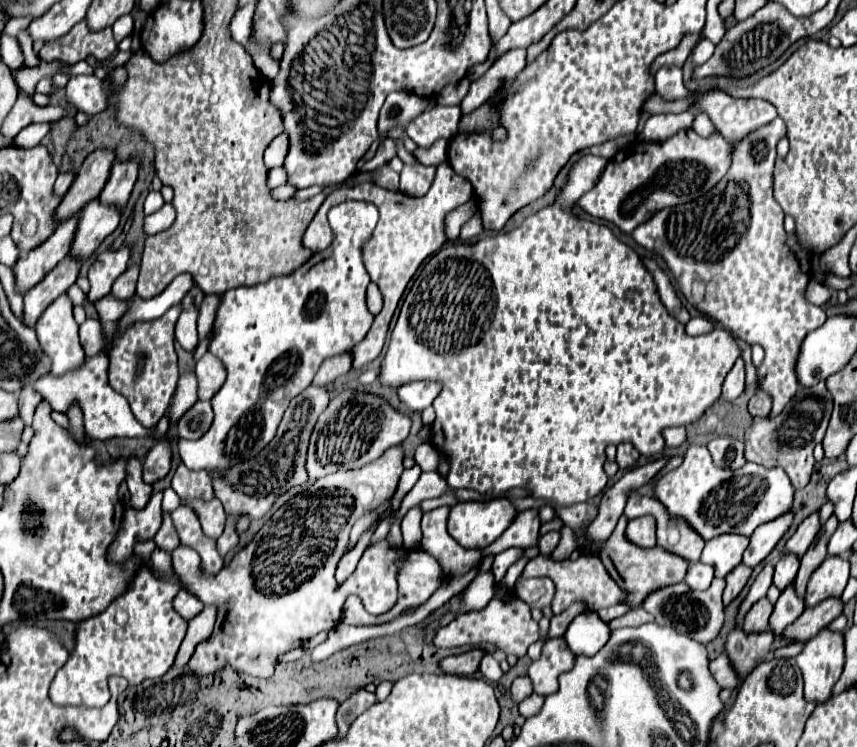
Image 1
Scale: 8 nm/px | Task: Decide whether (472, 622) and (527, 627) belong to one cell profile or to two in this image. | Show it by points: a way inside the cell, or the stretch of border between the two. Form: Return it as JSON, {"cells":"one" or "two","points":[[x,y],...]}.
{"cells":"one","points":[[494,623]]}

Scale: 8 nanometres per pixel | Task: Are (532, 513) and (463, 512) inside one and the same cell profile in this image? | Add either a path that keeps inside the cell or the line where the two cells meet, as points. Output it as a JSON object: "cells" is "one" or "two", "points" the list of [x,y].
{"cells":"two","points":[[483,549],[488,548],[498,537],[504,534],[504,531],[513,523],[517,513]]}

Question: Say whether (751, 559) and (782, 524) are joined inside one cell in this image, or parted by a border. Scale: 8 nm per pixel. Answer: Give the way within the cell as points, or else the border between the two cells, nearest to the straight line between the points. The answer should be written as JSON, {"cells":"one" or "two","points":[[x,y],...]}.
{"cells":"one","points":[[757,556]]}

